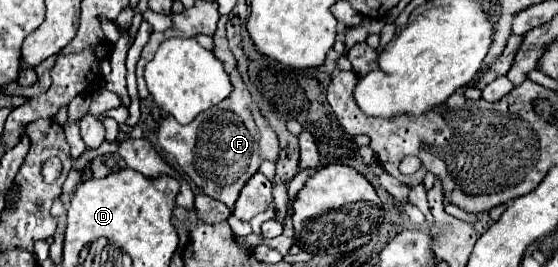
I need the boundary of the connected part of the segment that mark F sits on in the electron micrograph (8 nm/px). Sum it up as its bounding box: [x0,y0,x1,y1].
[159,17,279,209]

